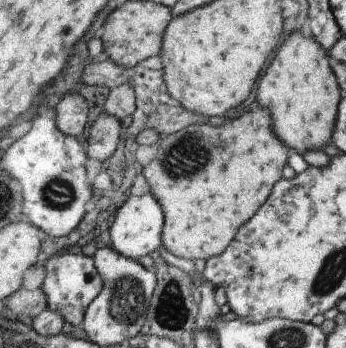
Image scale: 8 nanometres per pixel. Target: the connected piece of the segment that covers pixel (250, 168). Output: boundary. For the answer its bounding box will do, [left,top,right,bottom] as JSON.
[143,108,287,261]

